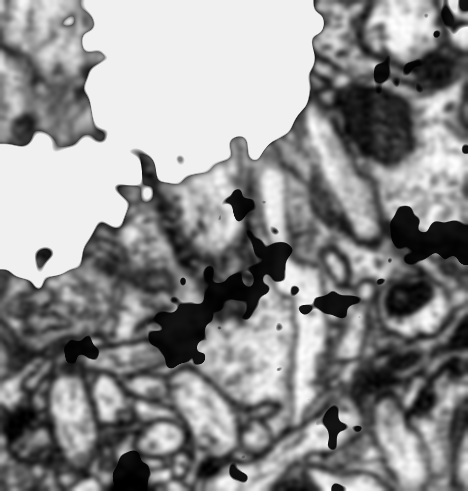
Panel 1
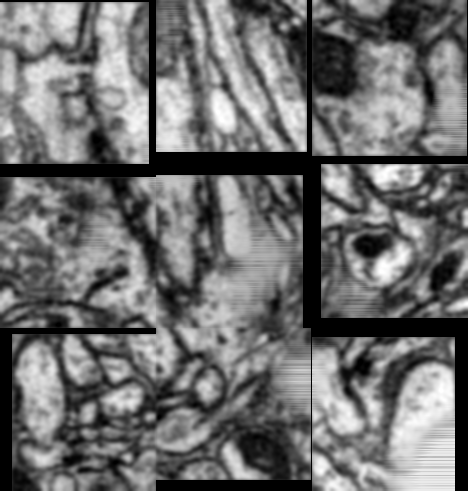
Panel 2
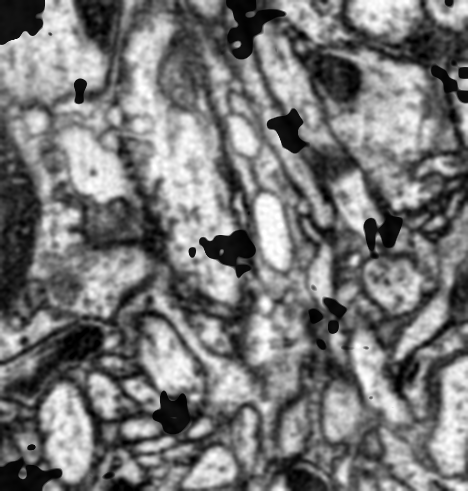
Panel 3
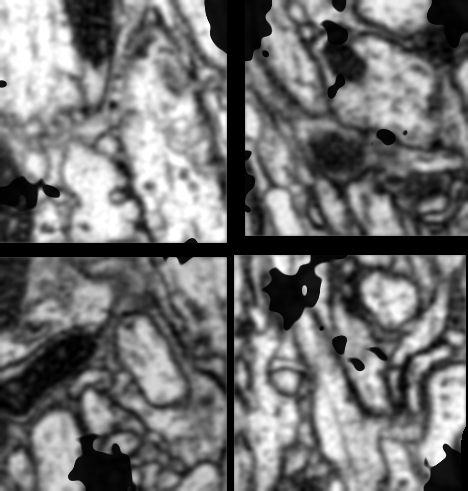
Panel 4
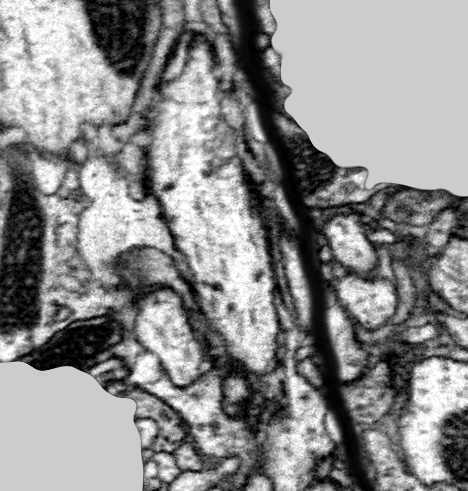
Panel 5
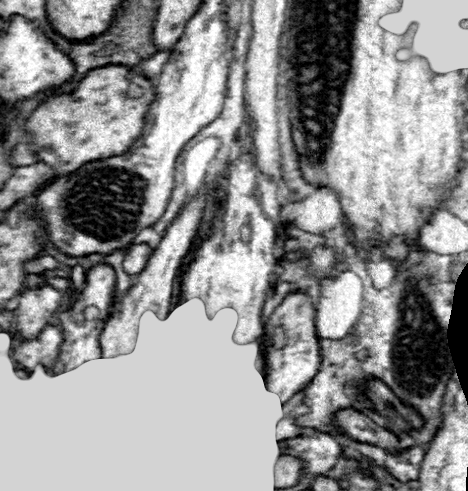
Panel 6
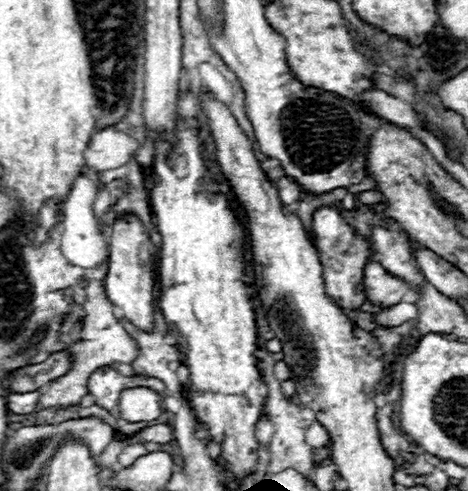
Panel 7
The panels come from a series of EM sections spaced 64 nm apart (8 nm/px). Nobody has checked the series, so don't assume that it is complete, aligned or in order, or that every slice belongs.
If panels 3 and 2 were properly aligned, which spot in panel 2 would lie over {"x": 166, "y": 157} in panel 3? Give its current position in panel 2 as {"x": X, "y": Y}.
{"x": 137, "y": 132}

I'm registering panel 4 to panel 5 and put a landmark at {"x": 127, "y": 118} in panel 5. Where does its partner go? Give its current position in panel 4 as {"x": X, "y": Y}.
{"x": 105, "y": 117}

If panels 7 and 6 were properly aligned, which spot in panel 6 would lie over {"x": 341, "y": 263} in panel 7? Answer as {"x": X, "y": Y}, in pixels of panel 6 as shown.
{"x": 84, "y": 332}

